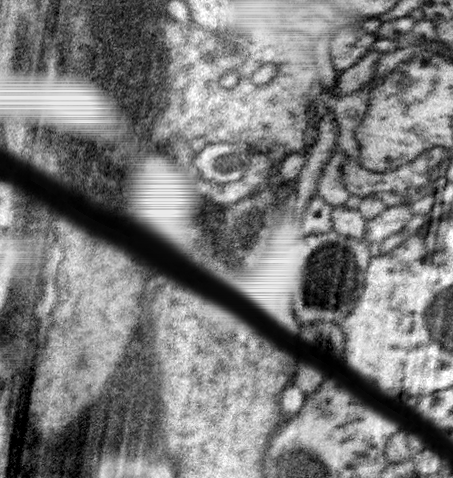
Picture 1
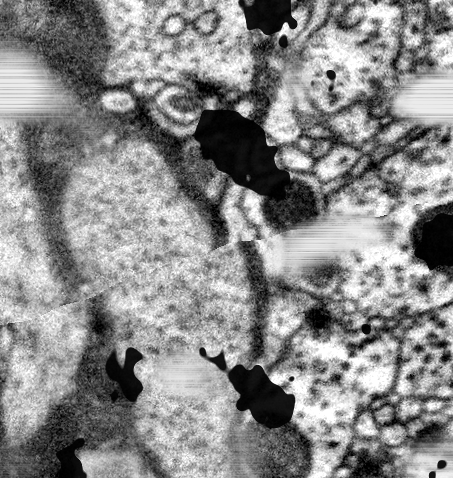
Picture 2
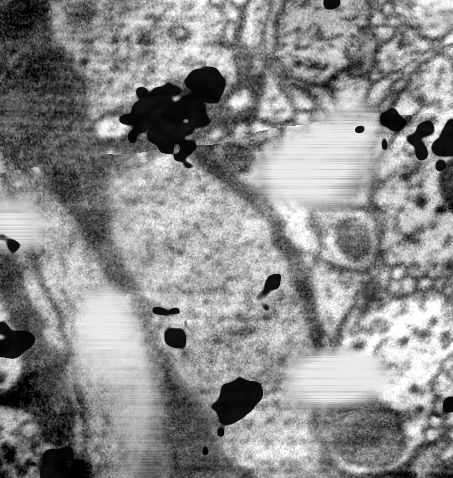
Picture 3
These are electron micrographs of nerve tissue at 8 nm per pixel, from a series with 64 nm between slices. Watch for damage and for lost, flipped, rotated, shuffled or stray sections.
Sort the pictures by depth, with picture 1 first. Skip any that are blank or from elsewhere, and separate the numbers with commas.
1, 2, 3

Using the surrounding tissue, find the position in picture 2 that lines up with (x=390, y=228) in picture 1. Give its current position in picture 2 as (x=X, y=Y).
(x=343, y=164)

